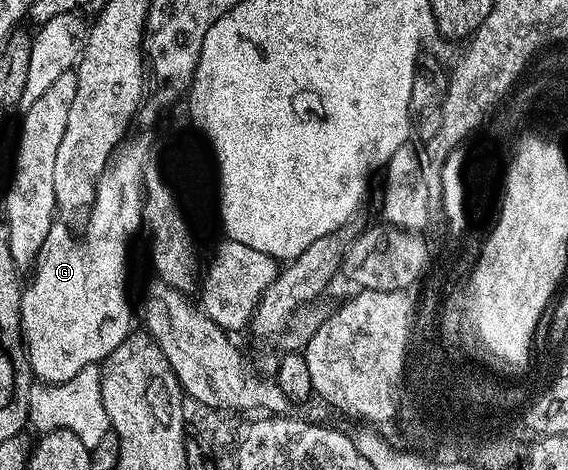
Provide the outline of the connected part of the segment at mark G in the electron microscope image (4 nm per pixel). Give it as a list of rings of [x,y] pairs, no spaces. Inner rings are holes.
[[[81,205],[76,227],[68,222],[56,220],[45,237],[44,244],[38,251],[30,282],[22,289],[21,318],[24,337],[28,342],[30,358],[28,362],[31,373],[46,384],[67,382],[80,372],[81,368],[105,361],[106,357],[131,335],[132,312],[128,302],[128,260],[114,260],[112,264],[98,264],[98,270],[90,270],[90,278],[86,280],[86,246],[82,250],[82,239],[87,231],[88,222],[93,215],[89,205]]]

